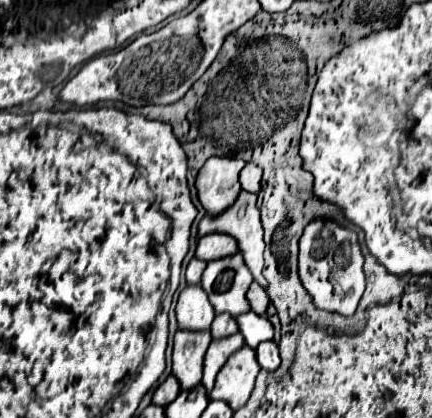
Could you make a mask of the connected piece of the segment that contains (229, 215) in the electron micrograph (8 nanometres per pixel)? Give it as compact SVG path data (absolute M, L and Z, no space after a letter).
M240 191L238 199L234 201L234 205L230 205L230 209L222 211L220 215L204 215L204 219L200 221L200 227L198 227L198 237L204 237L206 233L230 233L236 241L238 241L238 247L244 255L244 261L250 269L250 273L254 275L254 281L260 283L264 289L268 287L268 281L264 279L262 275L262 265L264 265L264 259L262 259L262 253L264 253L264 241L262 241L262 223L260 223L260 211L256 207L256 195L254 193L248 193L248 191Z

